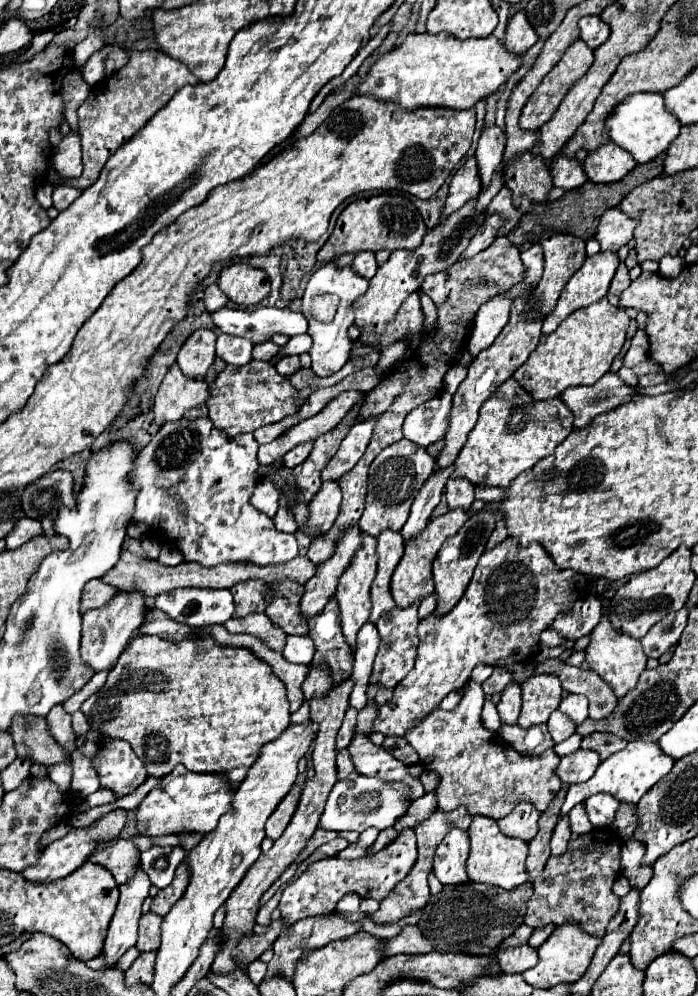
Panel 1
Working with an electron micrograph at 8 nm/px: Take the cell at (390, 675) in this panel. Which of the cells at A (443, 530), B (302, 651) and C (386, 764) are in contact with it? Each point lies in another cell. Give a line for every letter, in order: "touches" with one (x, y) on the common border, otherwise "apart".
A: touches (407, 606)
B: apart
C: apart

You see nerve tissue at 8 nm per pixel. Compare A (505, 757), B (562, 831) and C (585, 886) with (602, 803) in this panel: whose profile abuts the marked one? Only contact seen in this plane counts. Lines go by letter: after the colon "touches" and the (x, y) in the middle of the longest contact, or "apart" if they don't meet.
A: apart
B: apart
C: touches (602, 827)

